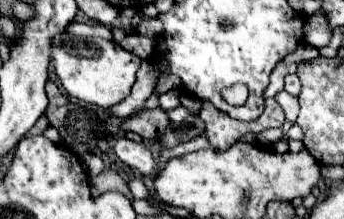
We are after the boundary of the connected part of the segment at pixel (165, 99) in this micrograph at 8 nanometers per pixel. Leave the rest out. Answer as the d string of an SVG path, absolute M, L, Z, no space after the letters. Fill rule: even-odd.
M171 90L167 93L161 94L159 97L159 102L160 107L165 111L175 109L177 105L179 105L179 91Z

